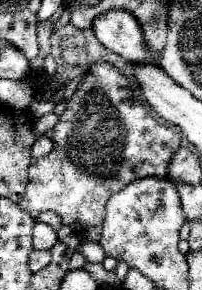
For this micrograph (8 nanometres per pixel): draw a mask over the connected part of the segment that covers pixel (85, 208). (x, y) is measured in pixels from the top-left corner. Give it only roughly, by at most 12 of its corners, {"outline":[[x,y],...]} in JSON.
{"outline":[[114,65],[88,67],[20,207],[80,231],[180,131]]}

